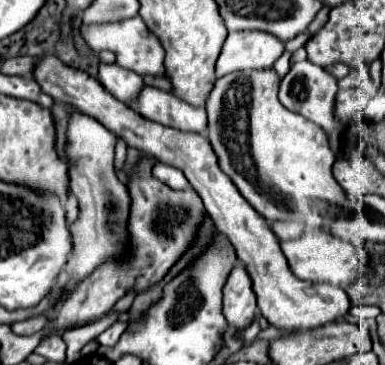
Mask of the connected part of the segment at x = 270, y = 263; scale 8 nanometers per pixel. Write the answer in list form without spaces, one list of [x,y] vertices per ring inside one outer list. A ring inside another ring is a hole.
[[[54,54],[40,56],[40,60],[34,66],[34,80],[40,84],[44,94],[54,98],[54,102],[66,102],[76,106],[82,114],[88,114],[96,118],[100,124],[104,124],[112,134],[124,138],[128,146],[146,152],[158,158],[162,164],[180,168],[184,172],[192,188],[196,188],[198,196],[202,198],[204,208],[210,214],[214,226],[226,236],[226,240],[232,244],[236,252],[238,262],[250,274],[252,290],[258,298],[258,308],[270,324],[282,330],[308,330],[320,324],[324,326],[328,322],[334,322],[336,318],[350,312],[352,300],[340,286],[300,280],[290,272],[288,262],[280,250],[280,242],[276,234],[270,230],[270,224],[264,218],[260,218],[256,210],[252,210],[252,206],[240,196],[234,182],[220,170],[218,158],[206,136],[142,120],[136,112],[128,110],[124,102],[112,98],[98,84],[98,80],[88,76],[86,72],[66,66]]]

